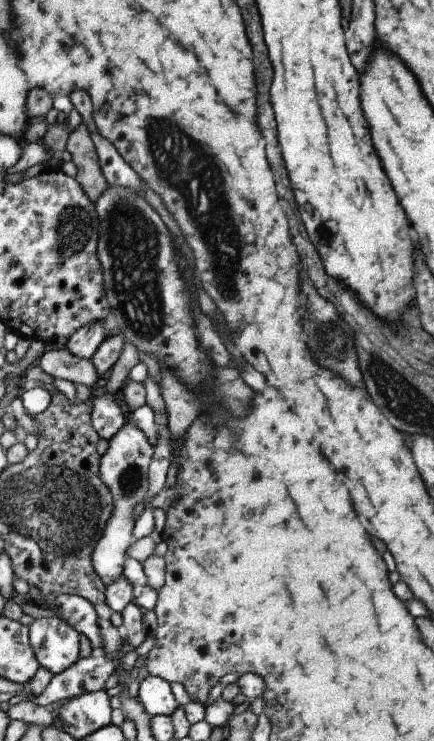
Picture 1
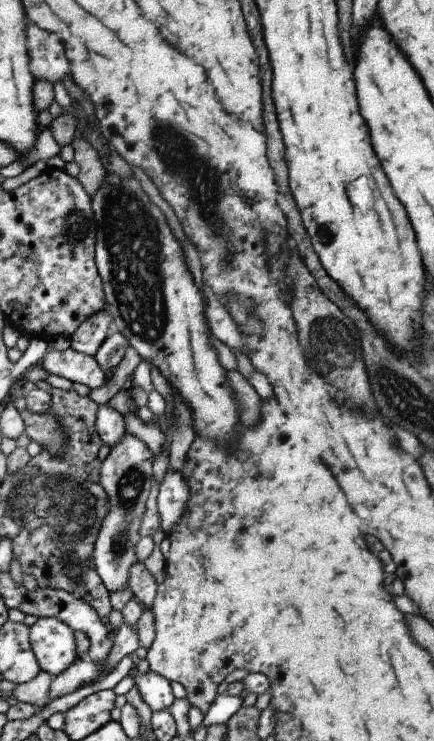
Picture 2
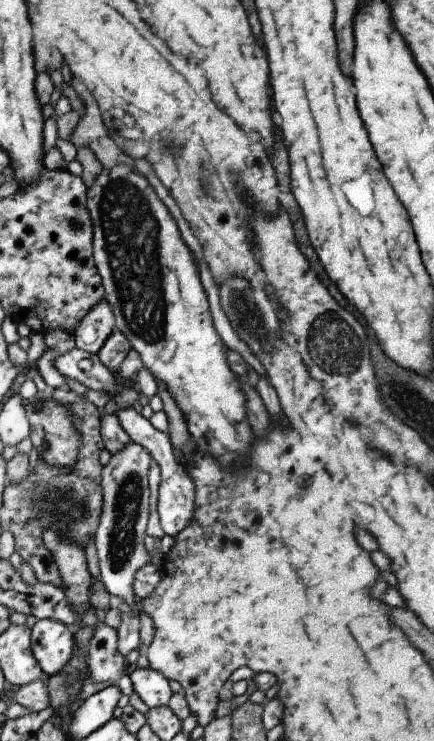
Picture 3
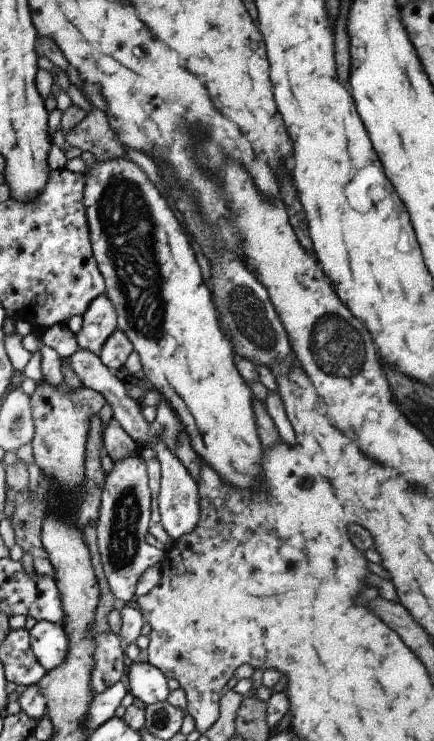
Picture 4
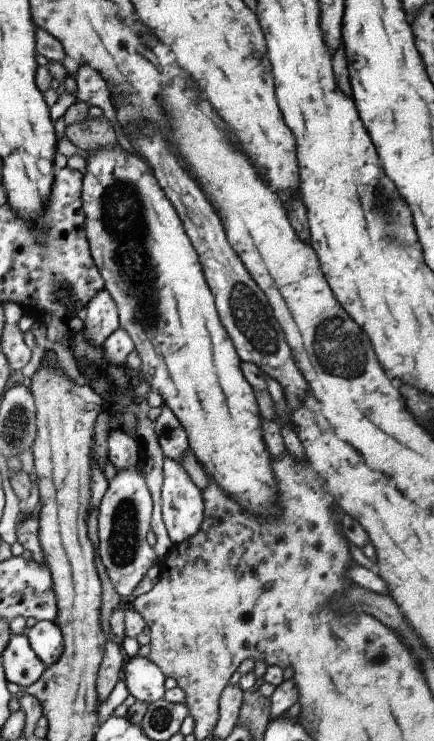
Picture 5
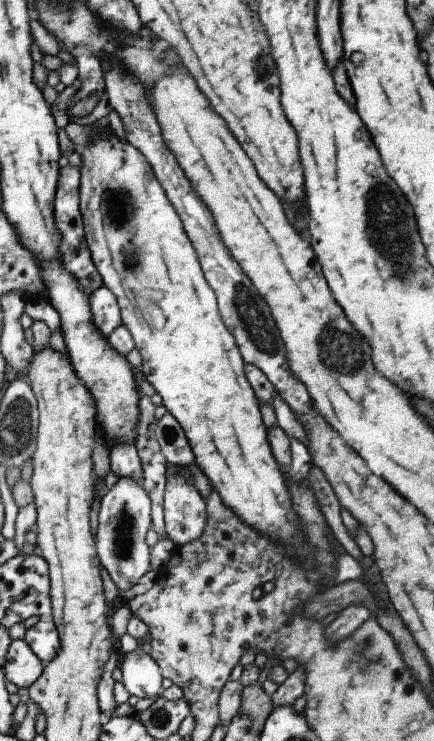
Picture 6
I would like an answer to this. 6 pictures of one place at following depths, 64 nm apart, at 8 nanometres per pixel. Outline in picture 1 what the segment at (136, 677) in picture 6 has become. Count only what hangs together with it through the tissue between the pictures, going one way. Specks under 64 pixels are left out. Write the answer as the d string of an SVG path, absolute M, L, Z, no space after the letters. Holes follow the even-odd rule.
M147 676L141 682L141 696L139 700L143 702L143 706L147 708L147 712L155 718L155 716L173 716L175 710L179 708L173 690L171 690L171 682L159 676Z

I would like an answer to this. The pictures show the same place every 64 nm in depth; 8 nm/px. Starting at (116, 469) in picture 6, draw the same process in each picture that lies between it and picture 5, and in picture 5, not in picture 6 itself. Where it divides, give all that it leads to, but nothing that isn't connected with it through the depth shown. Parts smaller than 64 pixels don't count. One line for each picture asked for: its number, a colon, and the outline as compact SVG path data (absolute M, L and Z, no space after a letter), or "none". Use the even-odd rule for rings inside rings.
5: M111 426L111 432L109 432L109 460L117 468L117 472L137 468L141 464L139 442L131 434L127 434L123 428Z

